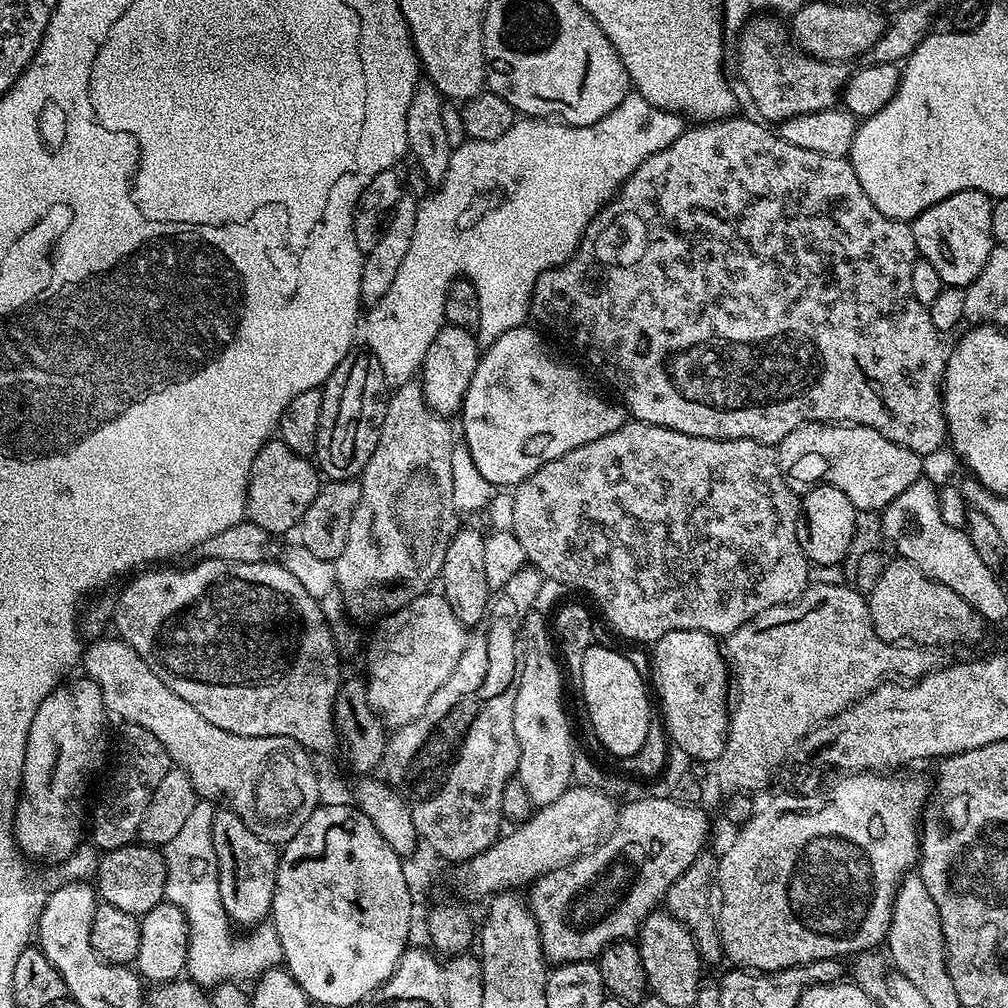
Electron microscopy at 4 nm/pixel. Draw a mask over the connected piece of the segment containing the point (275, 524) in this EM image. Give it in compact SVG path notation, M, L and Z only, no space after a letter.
M279 438L270 439L260 447L250 466L247 519L269 534L288 532L291 528L293 531L306 510L310 510L310 502L314 502L321 487L321 473L309 457L294 454Z

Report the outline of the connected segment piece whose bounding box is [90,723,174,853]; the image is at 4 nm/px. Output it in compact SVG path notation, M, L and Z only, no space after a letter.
M125 723L120 732L120 741L115 741L116 761L112 764L112 773L108 776L108 785L104 793L90 808L90 843L101 853L118 850L122 846L133 843L140 835L142 818L146 818L146 806L150 806L150 798L154 790L158 790L158 782L166 778L166 774L174 767L172 759L166 754L166 746L137 724Z

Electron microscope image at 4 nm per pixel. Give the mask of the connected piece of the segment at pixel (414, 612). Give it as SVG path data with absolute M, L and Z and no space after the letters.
M432 595L415 596L404 607L395 609L393 616L385 615L384 625L368 648L368 696L392 730L414 722L426 710L426 702L454 674L458 658L462 658L462 650L468 644L468 632L450 610L448 601L443 595Z

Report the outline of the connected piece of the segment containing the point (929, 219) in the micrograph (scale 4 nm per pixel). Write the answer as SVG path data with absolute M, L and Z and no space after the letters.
M962 190L958 194L950 194L950 198L942 198L942 202L930 206L921 216L911 221L917 253L923 260L930 262L930 266L934 266L934 270L938 270L938 278L942 278L945 286L965 289L976 281L982 266L986 266L994 247L990 230L992 202L993 197L987 196L984 192Z

